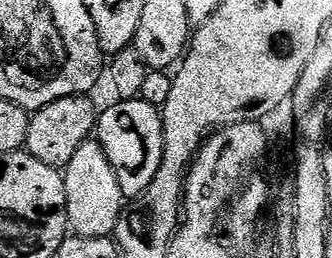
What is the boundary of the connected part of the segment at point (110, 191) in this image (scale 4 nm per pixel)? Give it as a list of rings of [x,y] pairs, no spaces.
[[[91,140],[82,145],[64,168],[66,179],[66,220],[69,229],[80,238],[109,238],[124,209],[124,195],[104,156],[102,146]]]

